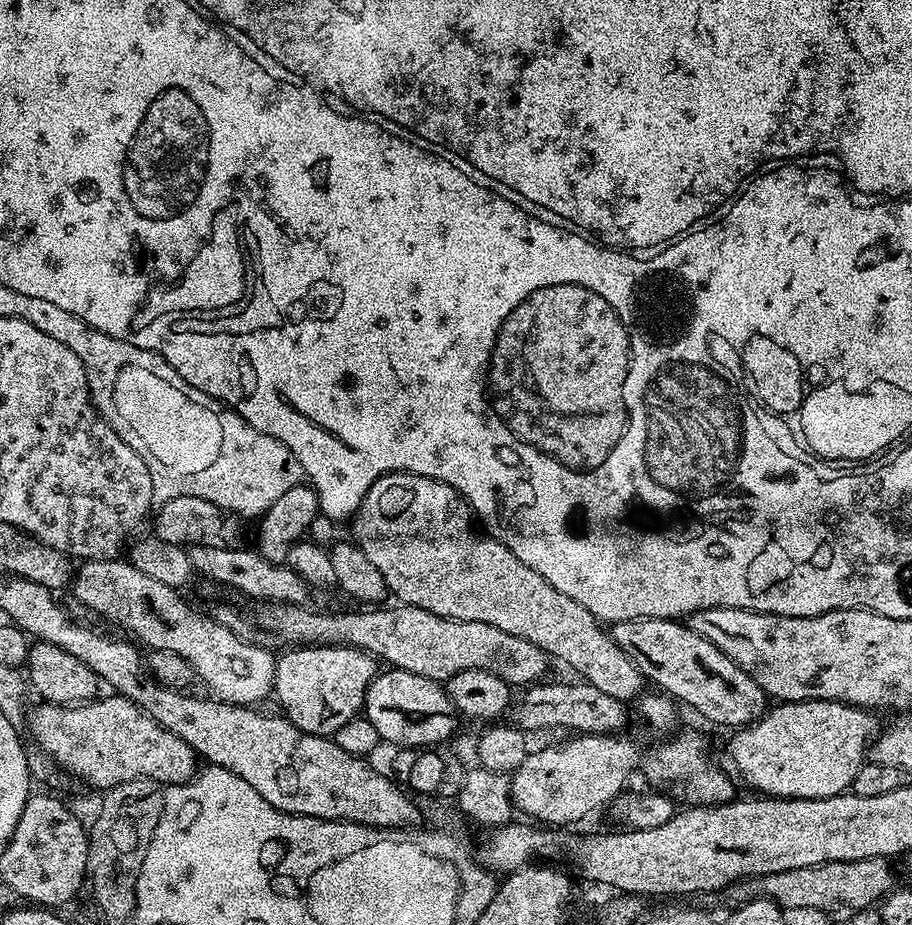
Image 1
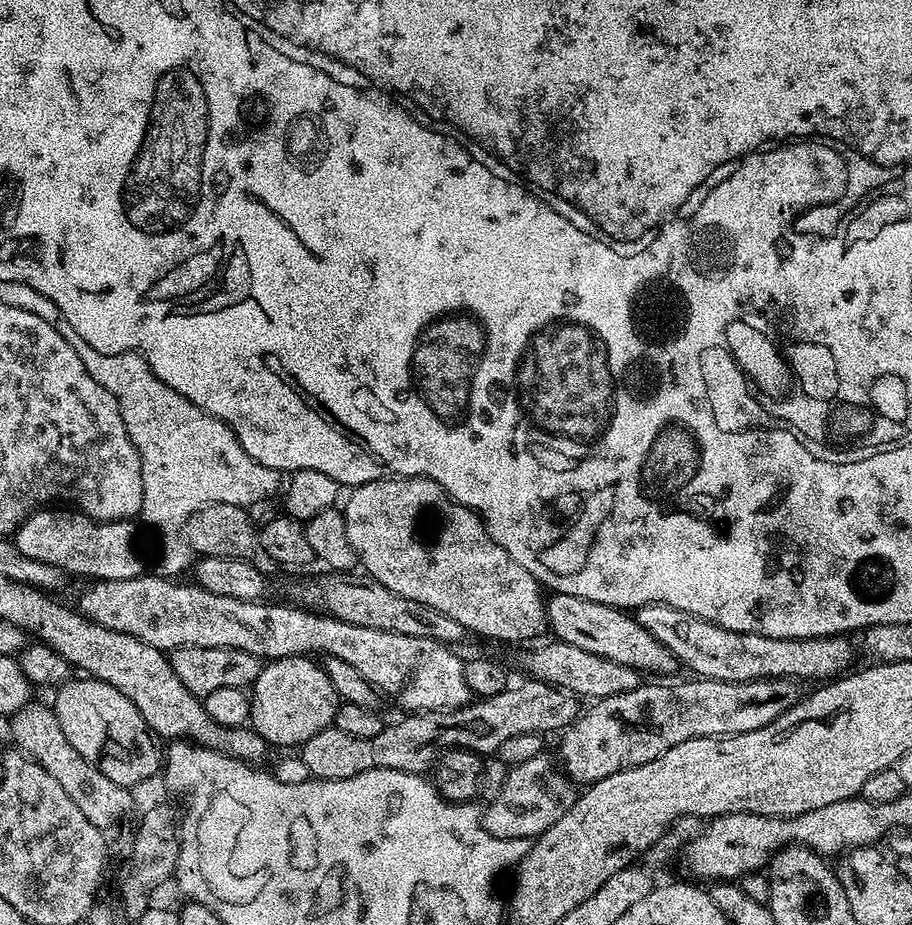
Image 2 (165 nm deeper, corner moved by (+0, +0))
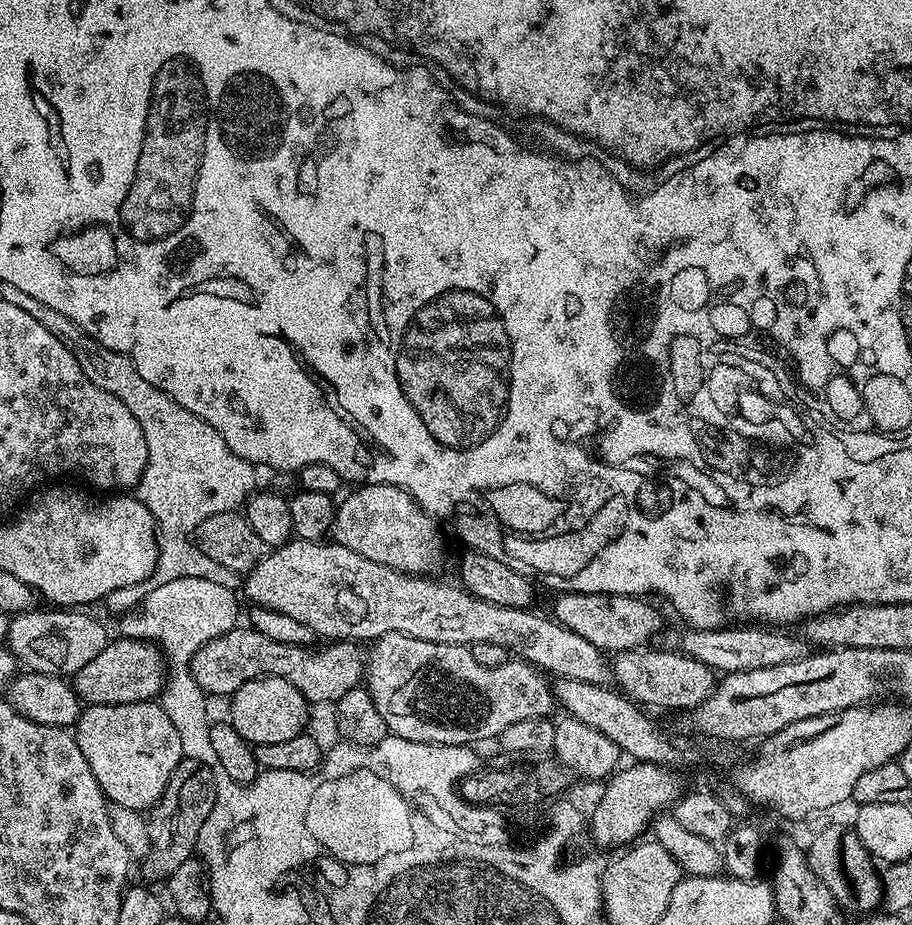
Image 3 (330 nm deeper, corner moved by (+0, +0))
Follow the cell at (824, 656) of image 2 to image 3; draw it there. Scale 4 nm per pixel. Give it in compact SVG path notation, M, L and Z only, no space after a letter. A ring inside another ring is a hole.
M570 592L562 594L552 604L551 615L562 626L574 630L574 634L594 642L605 654L626 652L629 648L642 648L651 636L659 637L665 627L660 612L647 599L626 594L606 594L605 592Z

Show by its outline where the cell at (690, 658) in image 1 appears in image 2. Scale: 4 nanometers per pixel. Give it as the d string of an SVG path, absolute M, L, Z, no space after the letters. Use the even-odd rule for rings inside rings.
M552 592L544 605L547 627L552 628L552 636L570 646L579 646L589 654L598 654L598 658L610 658L610 662L619 662L622 666L635 668L641 674L657 672L657 677L668 678L678 661L650 630L646 630L627 611L590 602L590 598L578 598L574 594Z

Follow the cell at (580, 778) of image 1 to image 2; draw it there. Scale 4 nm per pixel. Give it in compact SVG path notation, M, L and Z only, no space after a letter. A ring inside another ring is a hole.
M688 678L685 684L676 684L671 688L668 682L648 684L641 682L634 690L626 690L622 694L614 694L605 700L595 701L592 708L576 717L575 722L559 733L560 756L558 764L569 780L580 786L598 782L602 778L610 778L610 774L618 774L623 768L642 766L646 762L656 760L666 750L678 746L678 742L690 742L690 738L706 738L707 736L733 736L750 730L758 730L774 718L778 718L786 710L790 710L802 698L801 685L795 680L781 678L778 680L705 680Z

